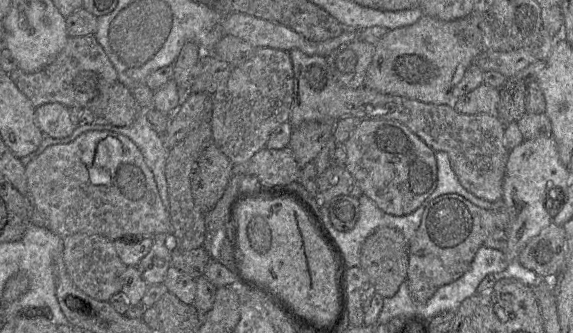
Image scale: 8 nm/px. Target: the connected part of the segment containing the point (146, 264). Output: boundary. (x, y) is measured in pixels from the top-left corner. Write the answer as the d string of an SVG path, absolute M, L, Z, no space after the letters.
M153 242L149 253L142 258L137 269L148 285L163 284L171 266L171 251L165 243Z

